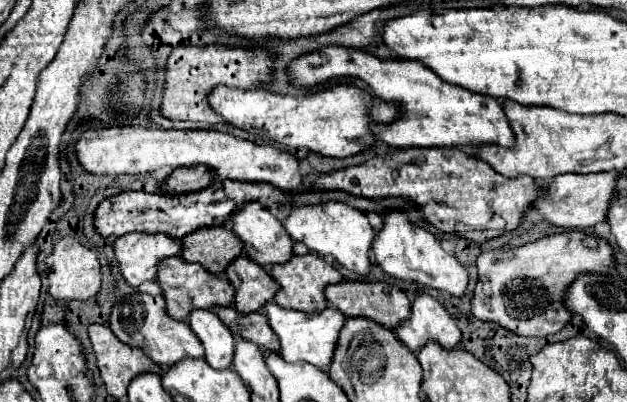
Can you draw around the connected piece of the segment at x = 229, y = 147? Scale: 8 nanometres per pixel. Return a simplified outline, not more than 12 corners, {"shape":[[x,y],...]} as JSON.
{"shape":[[215,130],[85,132],[81,166],[143,174],[207,164],[217,180],[303,180],[299,158]]}

